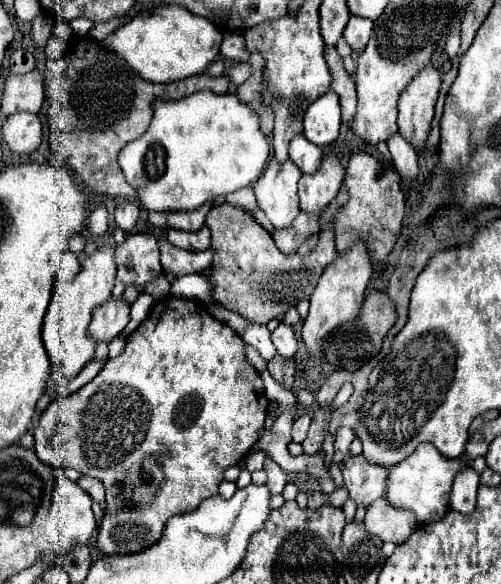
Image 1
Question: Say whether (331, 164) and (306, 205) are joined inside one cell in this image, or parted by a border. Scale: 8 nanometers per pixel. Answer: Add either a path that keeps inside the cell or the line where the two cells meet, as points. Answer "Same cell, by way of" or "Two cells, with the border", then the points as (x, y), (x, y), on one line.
Same cell, by way of (313, 193)

